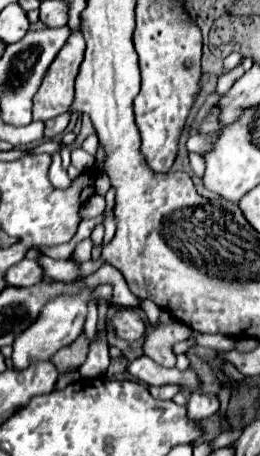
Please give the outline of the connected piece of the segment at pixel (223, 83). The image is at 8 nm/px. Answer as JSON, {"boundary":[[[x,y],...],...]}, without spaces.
{"boundary":[[[236,66],[234,70],[230,70],[230,72],[226,72],[226,74],[222,74],[220,78],[218,78],[218,86],[216,86],[216,94],[220,96],[220,98],[224,98],[226,96],[226,92],[232,88],[232,84],[240,78],[244,74],[244,68],[242,66]]]}

